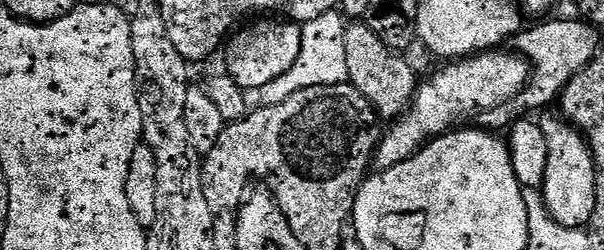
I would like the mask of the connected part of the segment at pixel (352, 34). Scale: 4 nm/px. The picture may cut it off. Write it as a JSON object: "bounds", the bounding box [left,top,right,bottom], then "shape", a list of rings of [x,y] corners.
{"bounds":[344,21,418,121],"shape":[[[352,21],[344,28],[346,41],[346,73],[348,82],[376,111],[381,120],[395,121],[408,110],[412,99],[416,96],[418,78],[412,72],[412,67],[407,63],[401,52],[390,49],[382,41],[379,31],[370,29],[367,22]]]}

